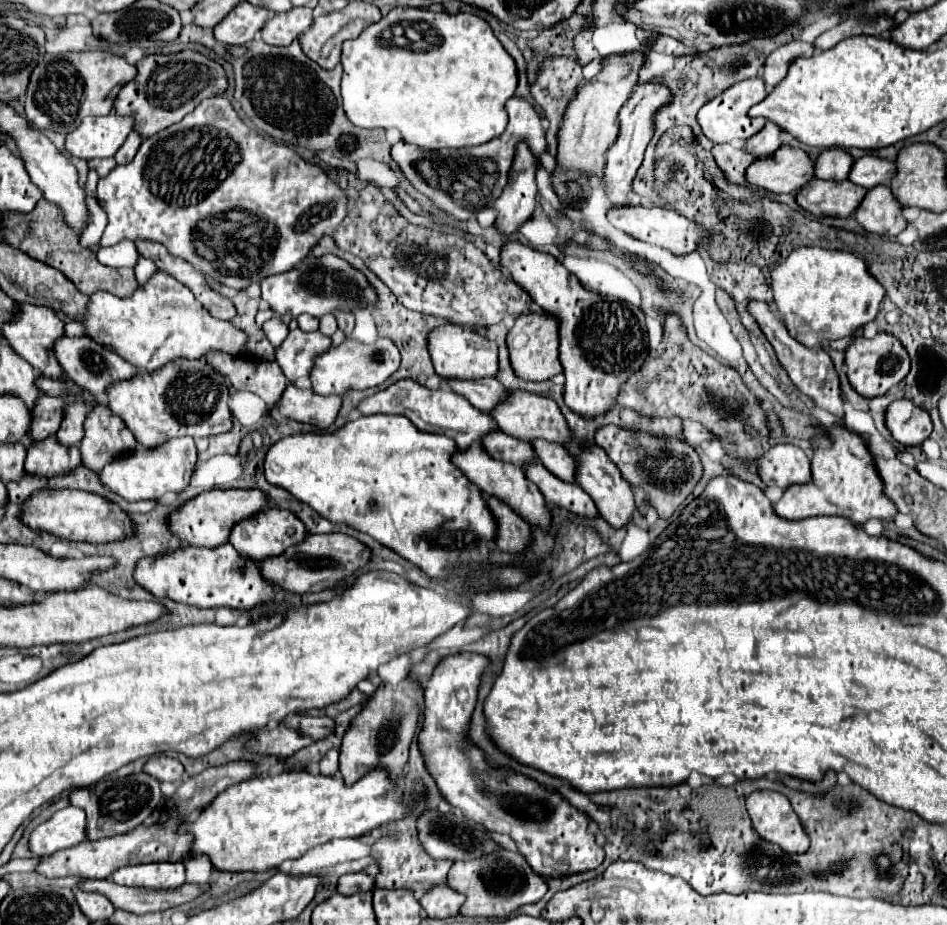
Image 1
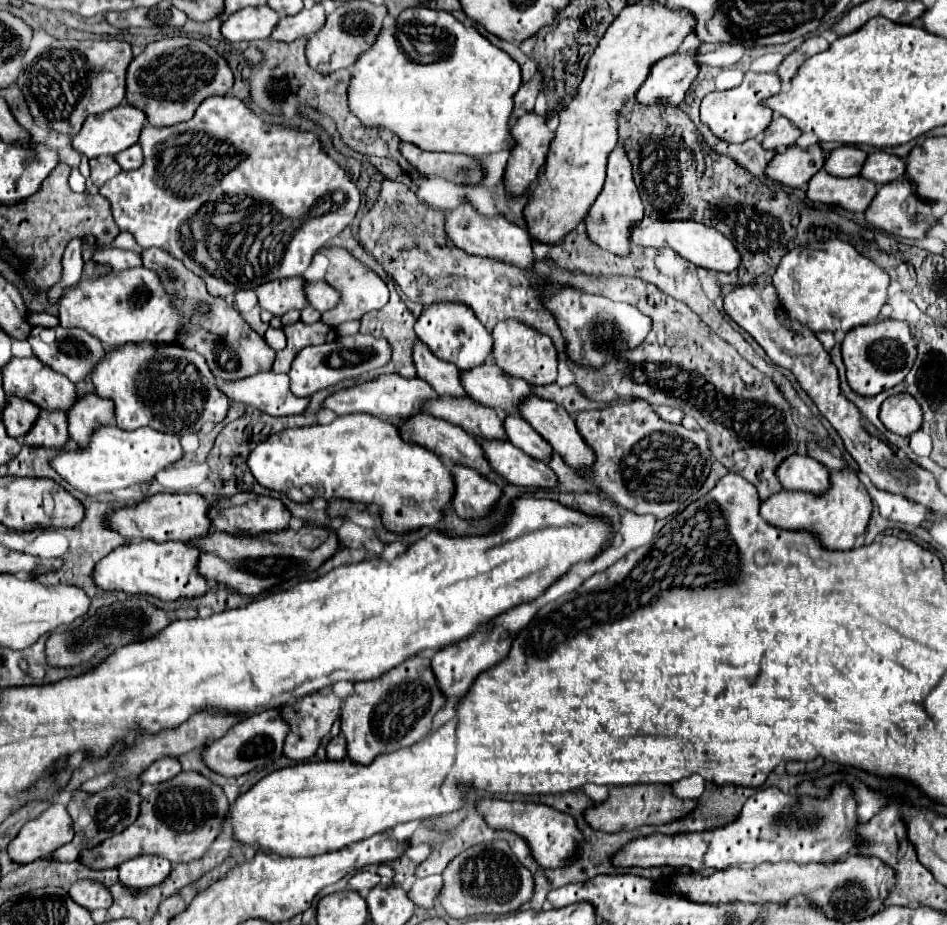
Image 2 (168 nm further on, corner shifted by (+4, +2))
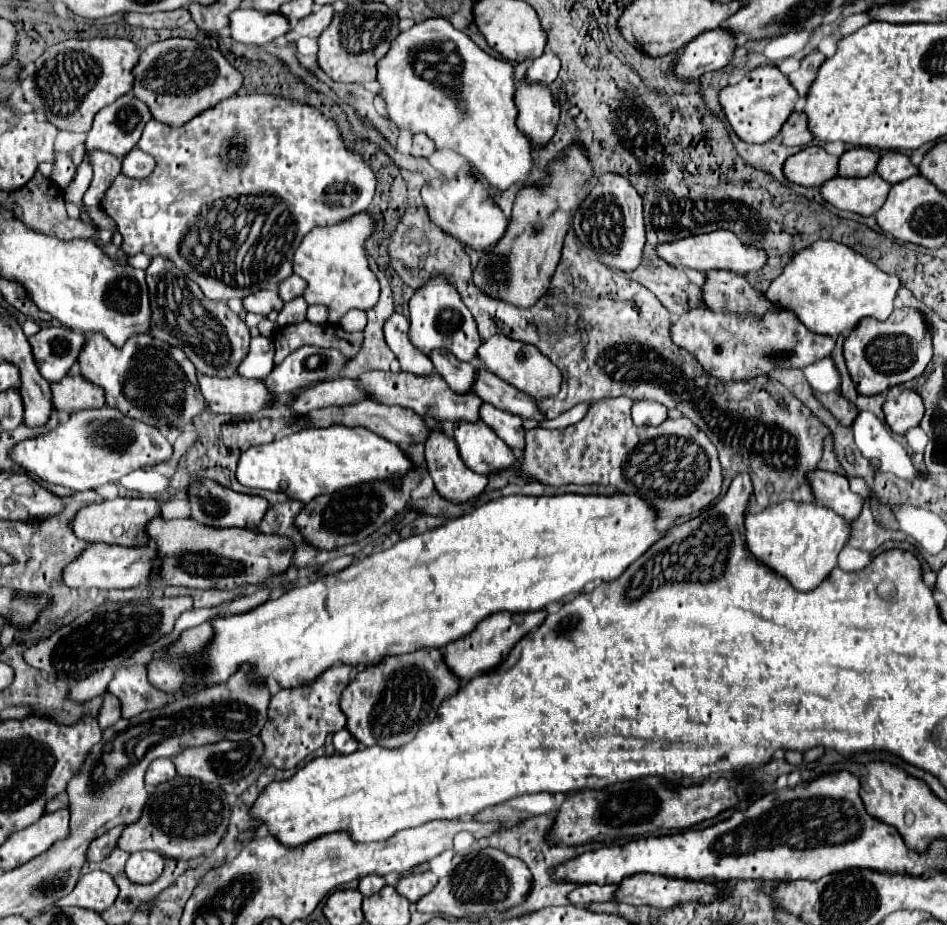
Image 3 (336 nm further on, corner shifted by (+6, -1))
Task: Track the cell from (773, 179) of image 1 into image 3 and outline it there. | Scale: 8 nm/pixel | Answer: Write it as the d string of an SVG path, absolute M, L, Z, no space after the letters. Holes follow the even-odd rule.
M808 145L784 163L784 175L790 183L802 187L820 187L826 179L836 177L838 157L828 155L818 145Z

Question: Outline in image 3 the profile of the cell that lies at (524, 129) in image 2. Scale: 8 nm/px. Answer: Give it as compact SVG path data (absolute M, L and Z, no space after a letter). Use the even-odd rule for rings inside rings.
M522 85L516 91L516 107L518 107L518 129L532 141L536 147L544 147L552 141L558 125L560 107L544 85Z

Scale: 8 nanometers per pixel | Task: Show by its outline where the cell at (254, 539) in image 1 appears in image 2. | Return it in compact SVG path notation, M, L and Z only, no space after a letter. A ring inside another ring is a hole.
M240 492L232 498L220 498L208 508L208 518L216 530L224 530L230 534L248 534L256 536L258 532L276 532L288 528L290 512L288 508L278 500L270 496L258 496L254 492Z

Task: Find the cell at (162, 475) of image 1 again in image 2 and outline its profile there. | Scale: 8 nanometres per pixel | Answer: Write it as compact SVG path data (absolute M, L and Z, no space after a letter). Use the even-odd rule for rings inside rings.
M114 424L98 426L90 436L90 444L76 450L60 450L50 466L64 478L70 486L84 494L102 494L118 488L128 488L136 482L154 480L156 472L178 462L182 458L182 448L178 436L162 434L152 428L138 428L134 432L120 430Z

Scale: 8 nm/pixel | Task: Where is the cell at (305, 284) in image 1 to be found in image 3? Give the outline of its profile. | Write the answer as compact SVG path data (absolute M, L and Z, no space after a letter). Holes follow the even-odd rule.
M258 291L244 297L244 307L252 313L268 315L270 311L282 311L284 301L280 299L278 291Z

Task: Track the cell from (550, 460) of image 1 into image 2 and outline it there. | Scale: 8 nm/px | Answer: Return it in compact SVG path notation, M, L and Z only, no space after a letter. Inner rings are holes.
M504 416L504 428L508 440L528 456L542 462L550 458L550 444L538 432L534 432L534 428L522 416Z

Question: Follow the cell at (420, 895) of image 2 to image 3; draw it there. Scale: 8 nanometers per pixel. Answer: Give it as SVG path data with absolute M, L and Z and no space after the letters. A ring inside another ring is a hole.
M430 871L426 873L414 873L414 875L406 875L398 881L396 885L396 891L400 895L404 895L410 903L416 903L420 897L428 895L438 883L438 877Z

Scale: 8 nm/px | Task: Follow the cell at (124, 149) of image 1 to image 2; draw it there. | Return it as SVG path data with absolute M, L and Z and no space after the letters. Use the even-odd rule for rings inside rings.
M134 144L134 146L126 148L124 152L120 152L116 156L116 160L122 166L122 170L134 170L134 168L142 166L142 148L140 148L140 144Z

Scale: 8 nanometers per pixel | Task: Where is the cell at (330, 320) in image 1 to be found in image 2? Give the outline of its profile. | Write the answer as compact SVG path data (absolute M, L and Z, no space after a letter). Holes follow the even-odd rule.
M324 246L318 250L318 254L324 254L326 258L330 258L330 266L326 270L326 282L336 288L340 294L346 294L342 296L342 304L338 304L338 308L332 308L330 312L324 312L322 314L322 322L330 328L336 328L338 324L346 322L346 320L358 320L364 316L364 312L370 312L370 310L378 310L386 304L388 300L388 288L384 284L384 280L372 272L368 266L364 266L360 260L356 260L346 248L340 248L340 246Z

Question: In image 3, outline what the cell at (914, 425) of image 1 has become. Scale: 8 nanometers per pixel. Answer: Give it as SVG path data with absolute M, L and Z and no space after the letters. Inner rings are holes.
M902 391L896 399L884 403L884 415L890 429L898 435L904 435L908 429L916 427L924 415L924 405L916 391Z

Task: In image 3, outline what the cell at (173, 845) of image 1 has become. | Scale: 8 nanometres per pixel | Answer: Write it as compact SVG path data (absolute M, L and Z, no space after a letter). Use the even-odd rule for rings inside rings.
M176 775L150 793L140 819L124 827L118 839L118 849L124 853L156 851L164 859L188 861L214 851L228 829L228 821L230 805L226 793L218 785Z

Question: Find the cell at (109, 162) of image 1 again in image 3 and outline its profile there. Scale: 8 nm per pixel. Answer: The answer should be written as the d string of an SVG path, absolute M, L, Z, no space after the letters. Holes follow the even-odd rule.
M94 151L90 155L90 163L94 169L92 183L88 191L84 193L84 205L98 205L100 199L104 197L106 189L112 185L116 175L120 173L120 159L116 155L108 155L102 151Z

